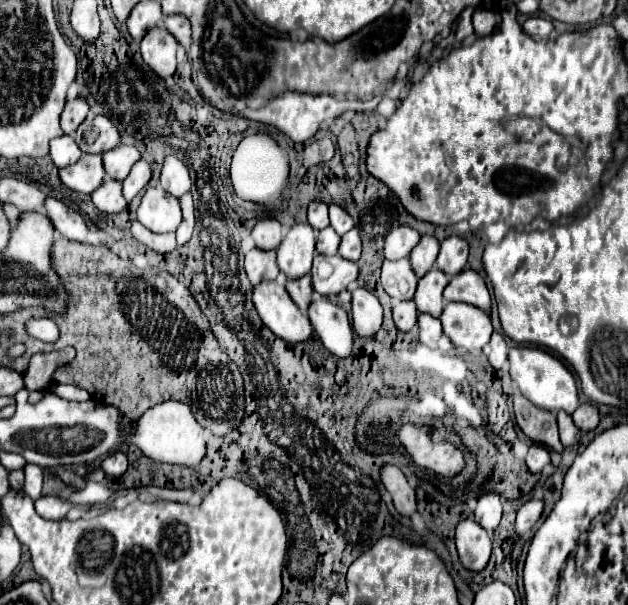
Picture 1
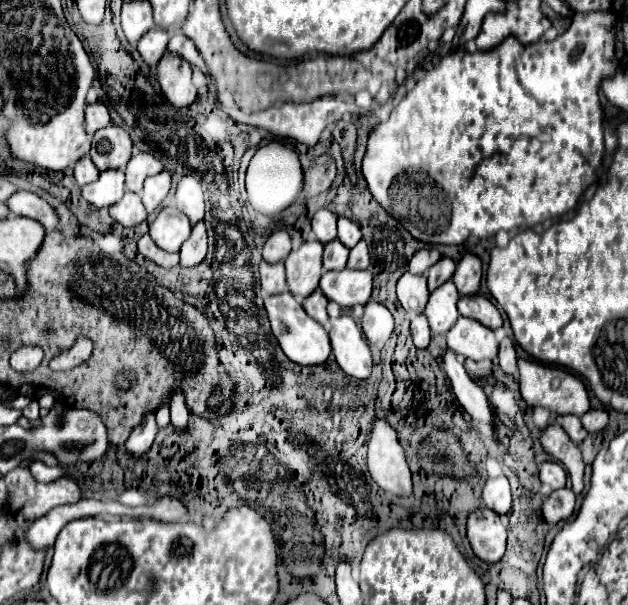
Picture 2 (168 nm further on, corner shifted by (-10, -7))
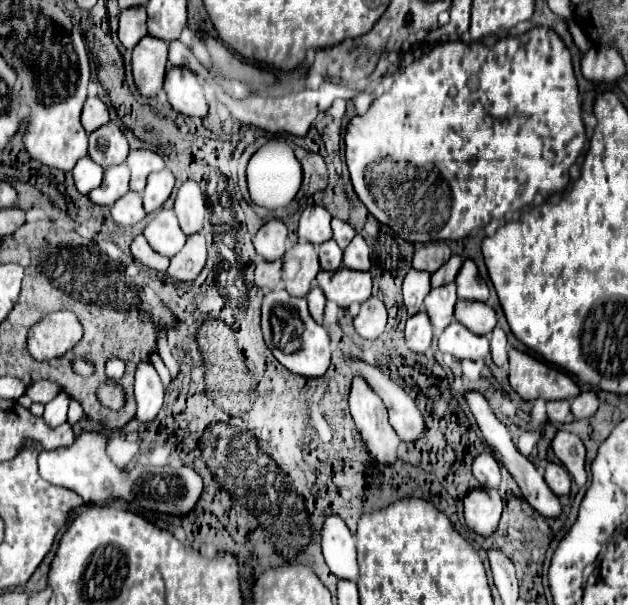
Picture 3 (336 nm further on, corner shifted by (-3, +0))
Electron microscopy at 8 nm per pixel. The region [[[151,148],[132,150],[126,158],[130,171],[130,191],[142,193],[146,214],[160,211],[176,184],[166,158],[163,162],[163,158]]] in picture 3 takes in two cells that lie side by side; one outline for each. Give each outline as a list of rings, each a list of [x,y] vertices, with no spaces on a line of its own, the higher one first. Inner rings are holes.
[[[145,149],[132,150],[129,152],[126,163],[130,171],[130,191],[142,193],[148,182],[148,176],[154,172],[161,172],[167,166],[167,160],[150,150]]]
[[[166,166],[161,172],[154,172],[148,176],[148,182],[145,191],[142,192],[143,206],[146,214],[156,213],[162,209],[167,198],[171,196],[175,187],[176,179],[172,169]]]

